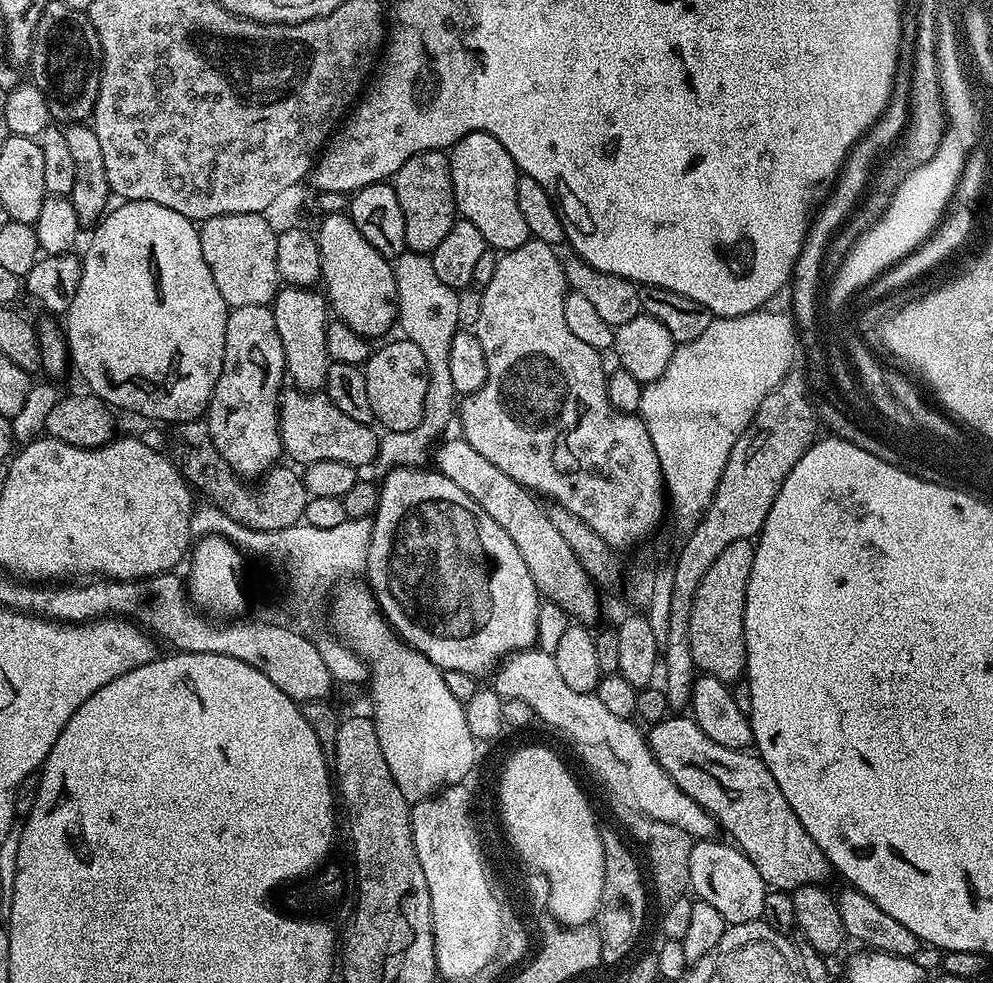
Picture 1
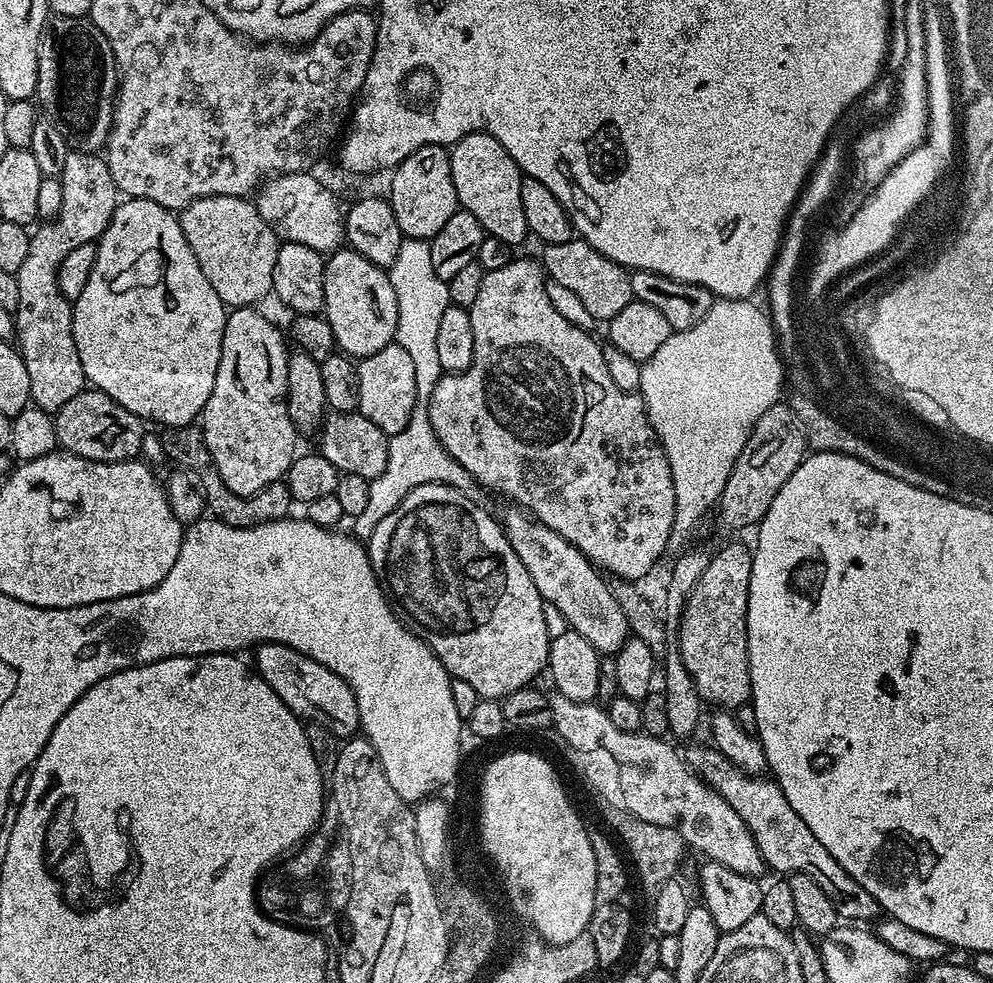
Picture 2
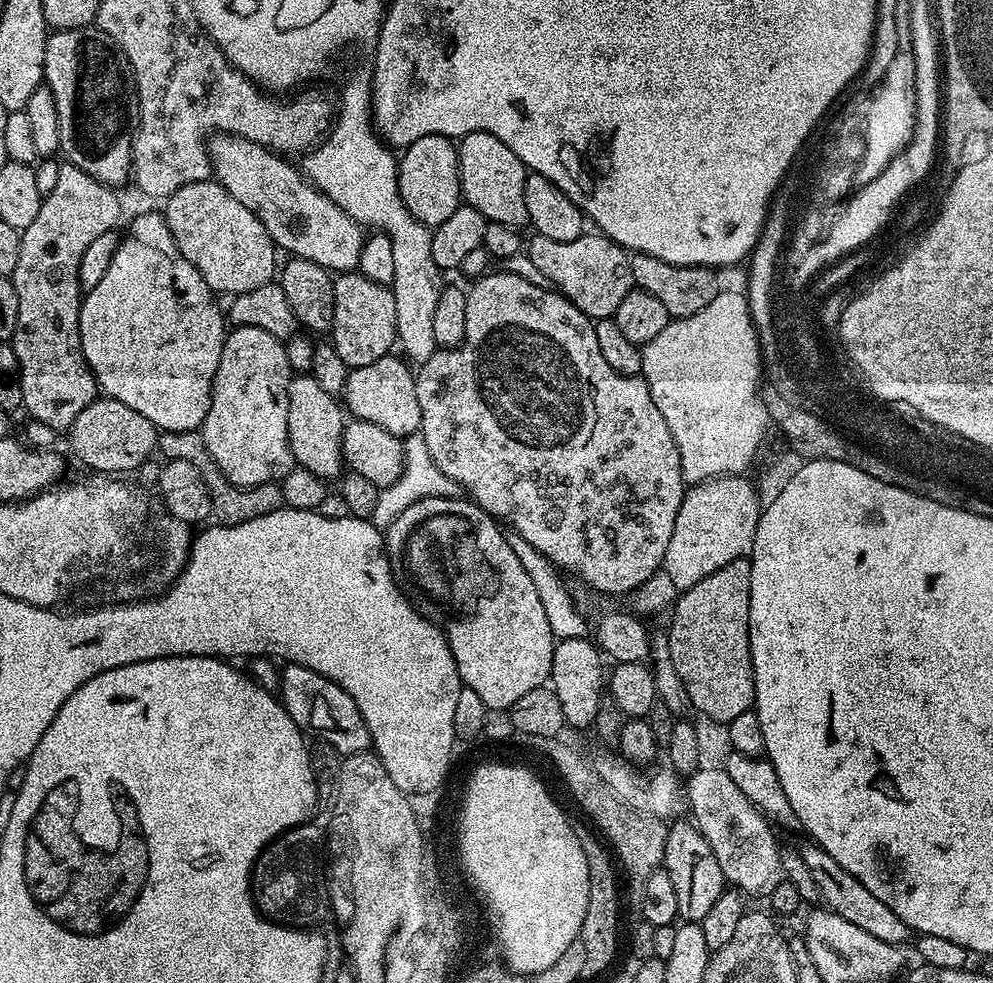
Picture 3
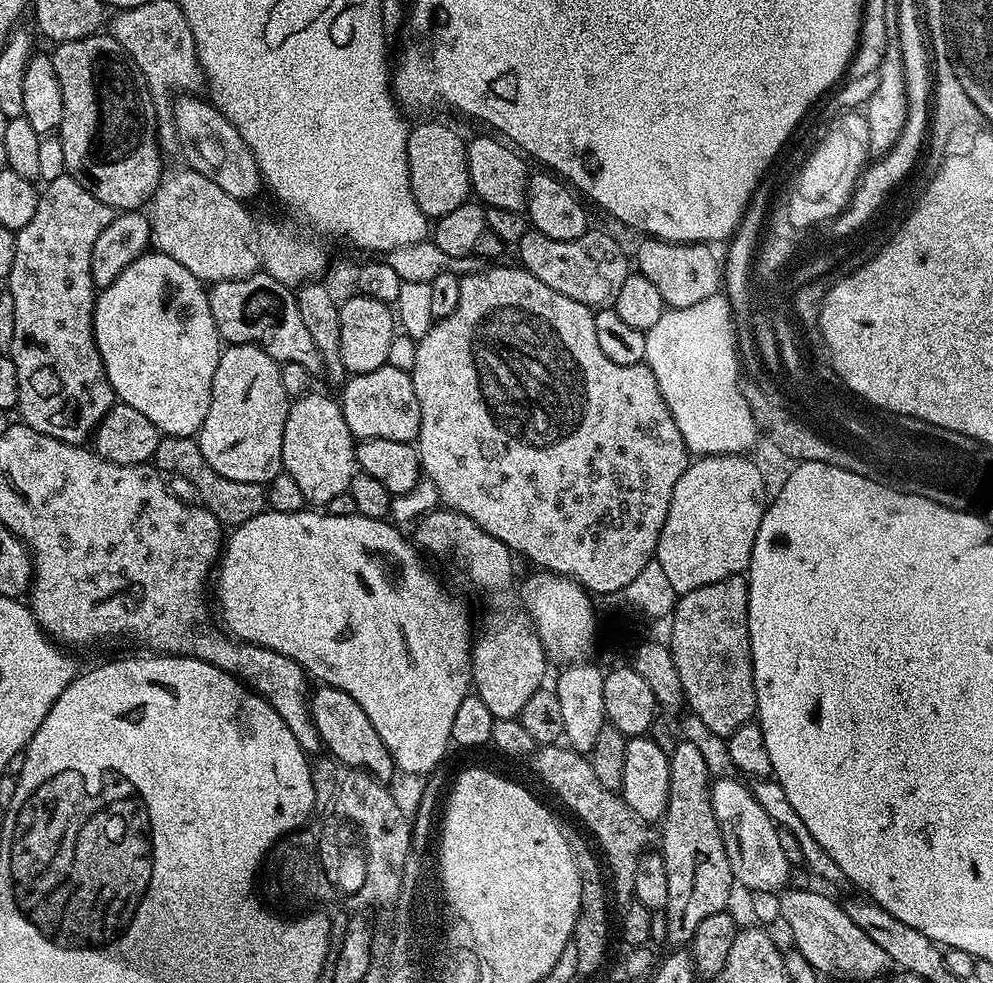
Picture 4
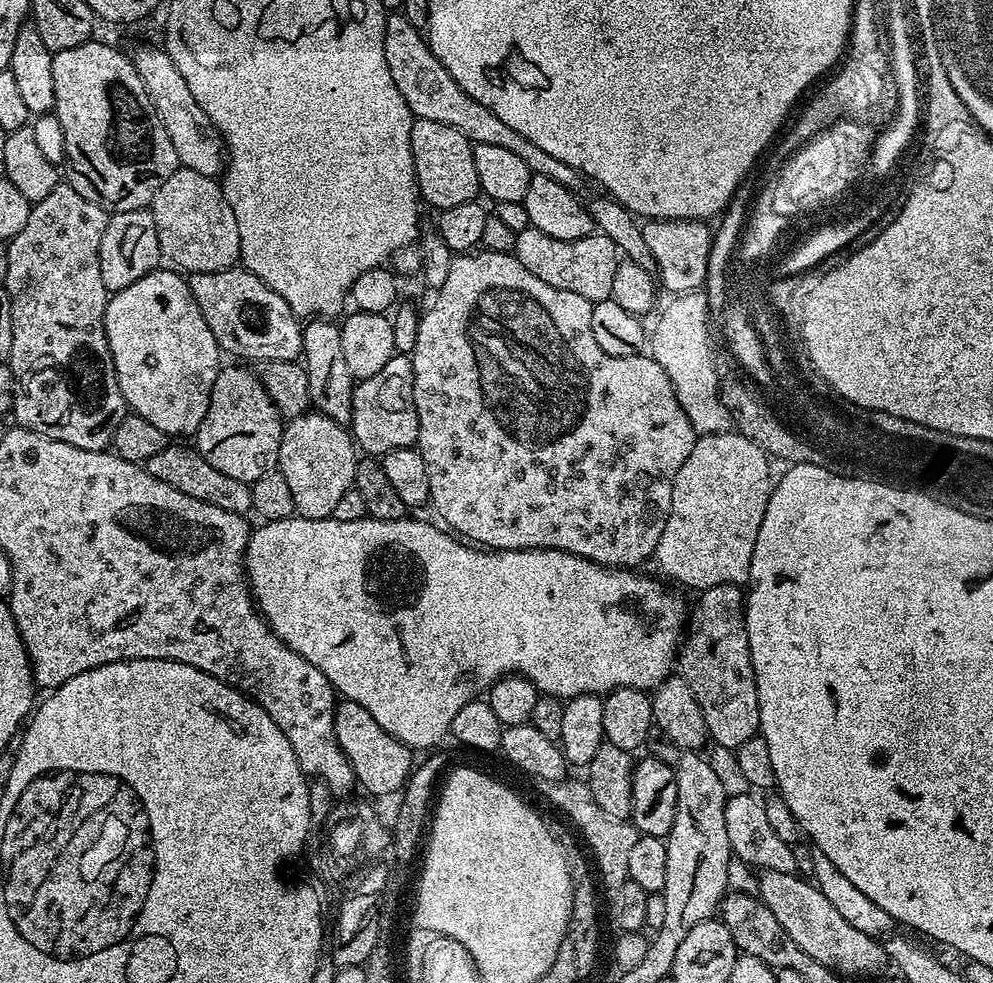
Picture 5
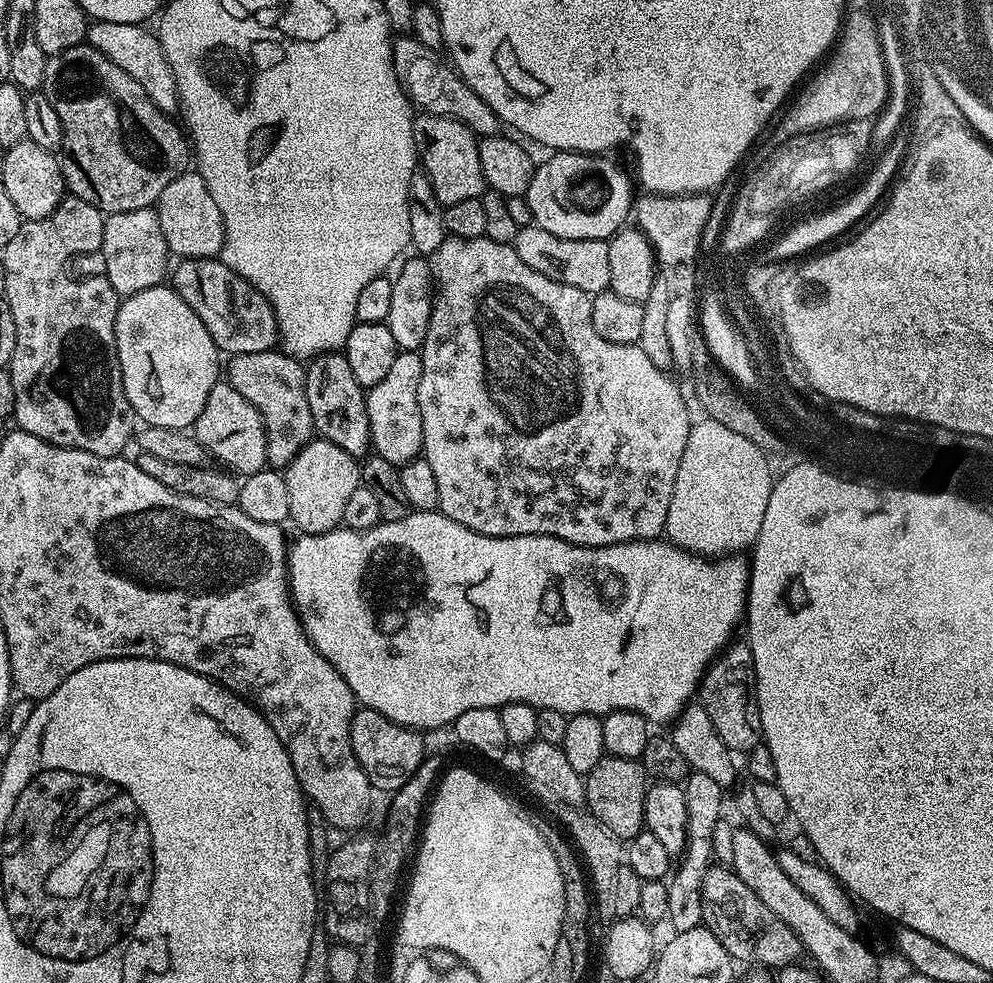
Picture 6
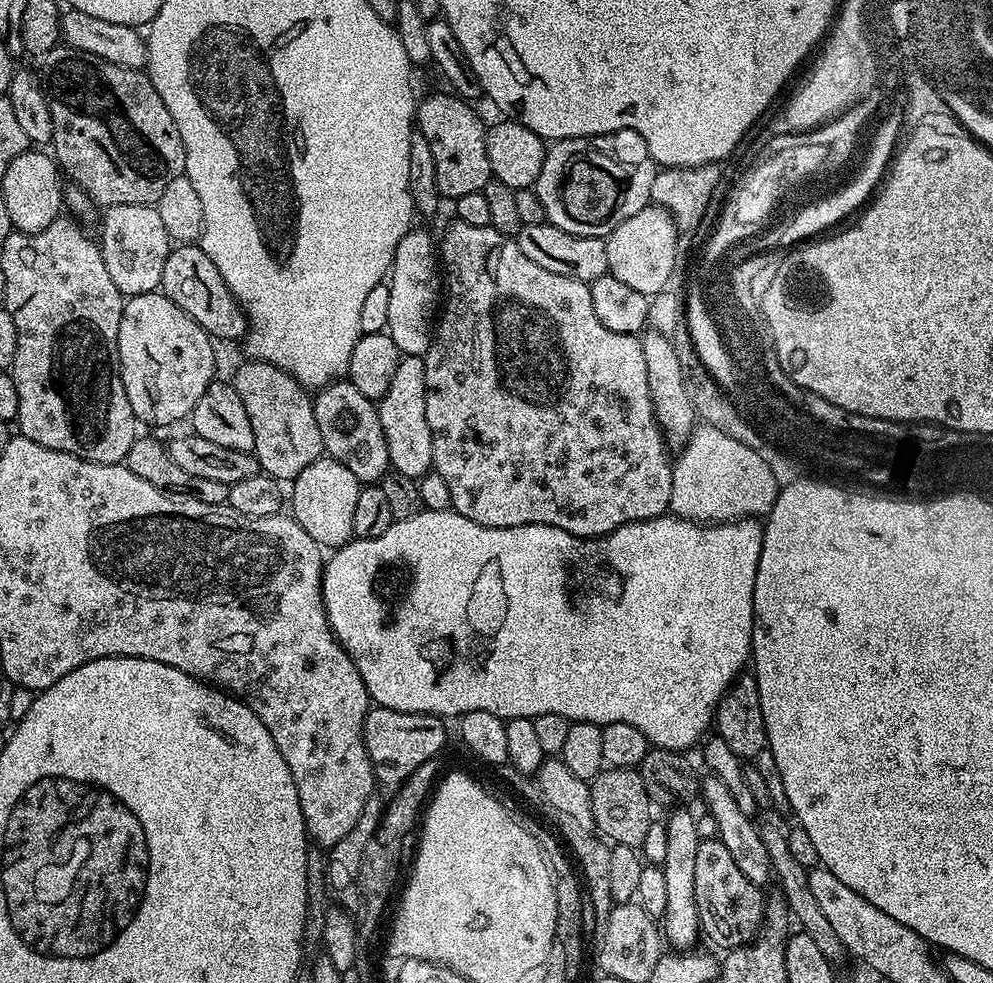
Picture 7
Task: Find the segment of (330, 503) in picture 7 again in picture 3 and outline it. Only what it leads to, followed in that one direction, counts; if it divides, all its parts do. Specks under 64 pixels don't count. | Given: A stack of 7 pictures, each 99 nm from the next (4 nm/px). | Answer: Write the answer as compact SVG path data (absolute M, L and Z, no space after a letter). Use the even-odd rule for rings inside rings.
M293 375L288 387L288 441L292 451L292 459L297 465L310 474L328 482L341 475L345 467L342 438L346 412L337 397L326 394L322 386L318 386L315 375Z

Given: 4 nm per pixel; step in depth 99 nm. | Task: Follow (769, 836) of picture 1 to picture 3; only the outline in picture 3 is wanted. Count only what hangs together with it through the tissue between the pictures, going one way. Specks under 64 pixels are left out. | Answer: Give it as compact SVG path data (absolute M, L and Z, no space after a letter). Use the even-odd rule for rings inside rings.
M808 842L808 845L801 847L799 851L802 862L806 862L806 867L814 878L814 886L818 886L820 900L828 903L825 904L827 911L846 918L846 922L854 922L854 926L859 926L861 930L866 930L866 934L878 938L878 942L890 942L897 946L904 946L908 936L910 940L910 930L906 922L902 922L902 918L898 918L898 914L894 914L894 910L890 910L886 902L870 894L870 890L866 890L866 886L862 886L858 878L842 870L842 866L838 866L838 862L834 862L834 858L826 854L826 850L822 850L814 842Z

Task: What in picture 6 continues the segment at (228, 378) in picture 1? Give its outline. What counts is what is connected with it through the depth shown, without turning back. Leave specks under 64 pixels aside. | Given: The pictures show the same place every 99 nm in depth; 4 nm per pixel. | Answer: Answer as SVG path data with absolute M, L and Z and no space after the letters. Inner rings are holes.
M217 382L214 390L210 390L210 398L206 398L206 406L202 406L202 414L198 414L196 419L194 435L197 442L207 450L209 457L213 461L217 460L217 465L241 477L261 472L268 464L262 418L252 403L227 382Z

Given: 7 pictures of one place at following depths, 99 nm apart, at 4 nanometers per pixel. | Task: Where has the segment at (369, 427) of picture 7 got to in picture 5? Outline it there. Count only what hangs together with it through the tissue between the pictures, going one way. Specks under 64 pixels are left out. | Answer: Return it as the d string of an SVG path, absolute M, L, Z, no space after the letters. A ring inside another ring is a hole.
M312 318L303 325L303 329L302 363L306 370L306 378L310 382L311 407L334 422L351 425L354 390L358 381L350 374L350 365L342 354L340 324L328 318Z

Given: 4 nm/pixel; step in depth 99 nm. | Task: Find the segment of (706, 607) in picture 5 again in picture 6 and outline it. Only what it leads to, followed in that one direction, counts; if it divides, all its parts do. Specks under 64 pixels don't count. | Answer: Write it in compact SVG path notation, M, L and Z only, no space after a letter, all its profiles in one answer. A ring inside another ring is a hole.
M747 642L729 644L704 671L698 689L698 702L706 714L710 714L710 722L714 722L718 738L722 738L733 753L747 754L762 743L764 731L756 701L754 658Z

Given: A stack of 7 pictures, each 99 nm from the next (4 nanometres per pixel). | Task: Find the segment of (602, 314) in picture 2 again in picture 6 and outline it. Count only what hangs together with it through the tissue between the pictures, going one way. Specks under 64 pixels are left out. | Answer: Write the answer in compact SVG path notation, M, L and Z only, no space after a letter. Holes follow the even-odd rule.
M529 226L520 230L514 247L518 258L522 258L530 270L538 270L538 274L546 274L546 278L554 278L566 286L578 286L578 290L589 294L610 289L610 250L607 240L558 238L558 234L550 234L550 230Z

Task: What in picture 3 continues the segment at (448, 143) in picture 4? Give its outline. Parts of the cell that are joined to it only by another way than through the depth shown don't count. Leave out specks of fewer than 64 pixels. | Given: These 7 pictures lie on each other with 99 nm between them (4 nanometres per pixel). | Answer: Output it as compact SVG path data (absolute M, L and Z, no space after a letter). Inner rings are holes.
M426 134L426 138L418 138L408 148L403 149L398 156L398 190L402 194L402 202L418 222L422 222L428 228L437 228L458 210L462 203L460 195L460 175L458 174L457 145L449 137L438 134Z

